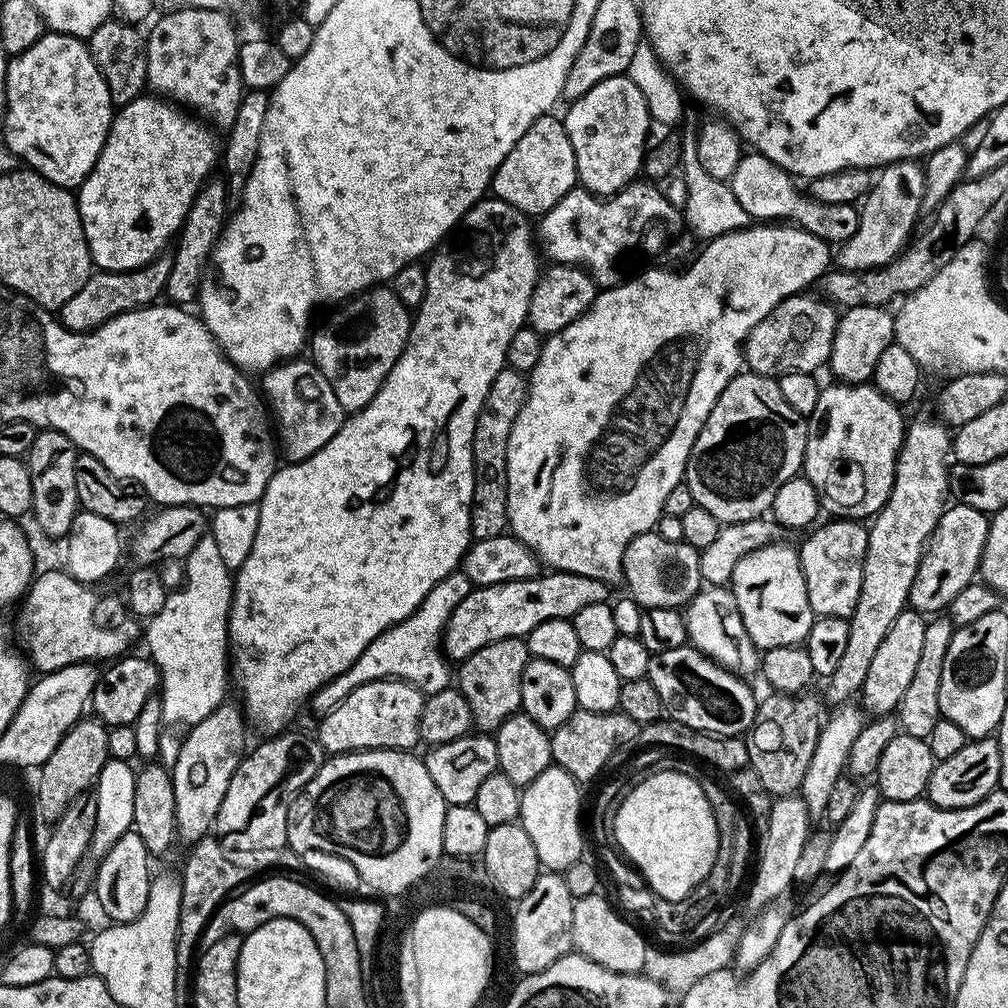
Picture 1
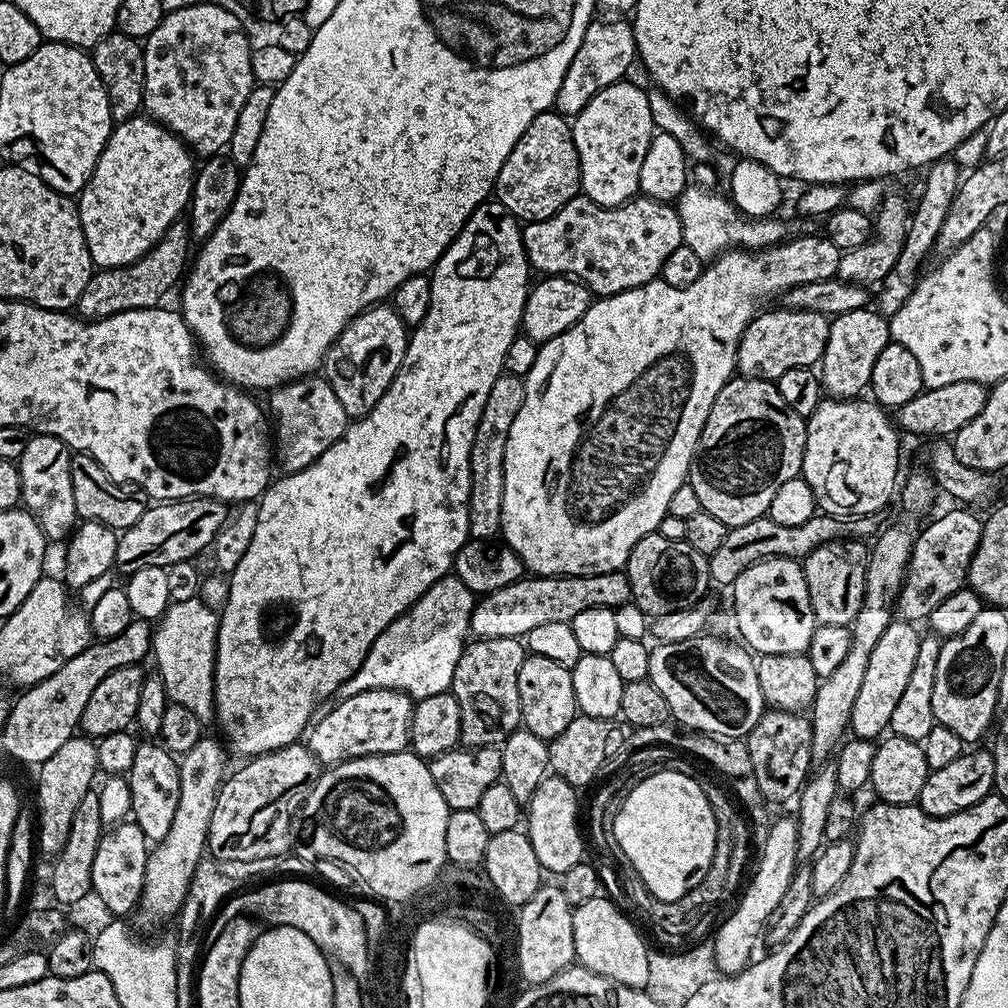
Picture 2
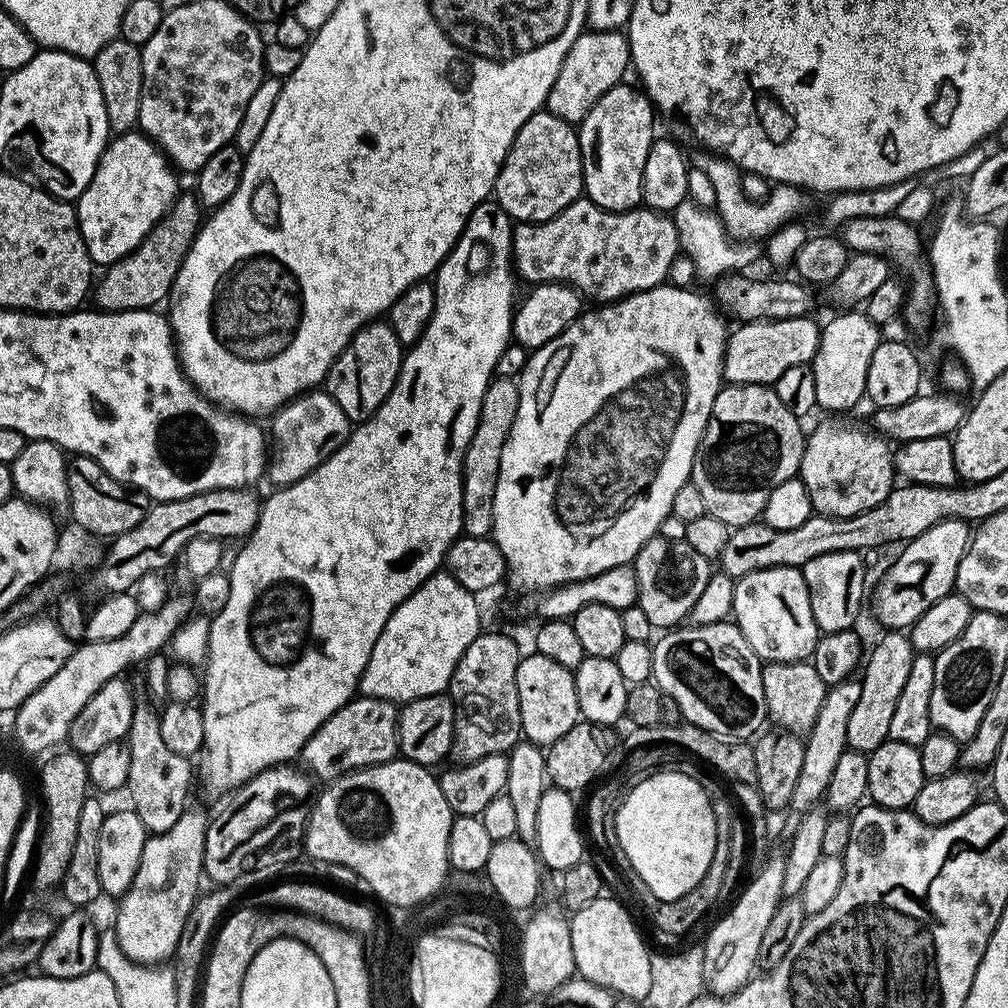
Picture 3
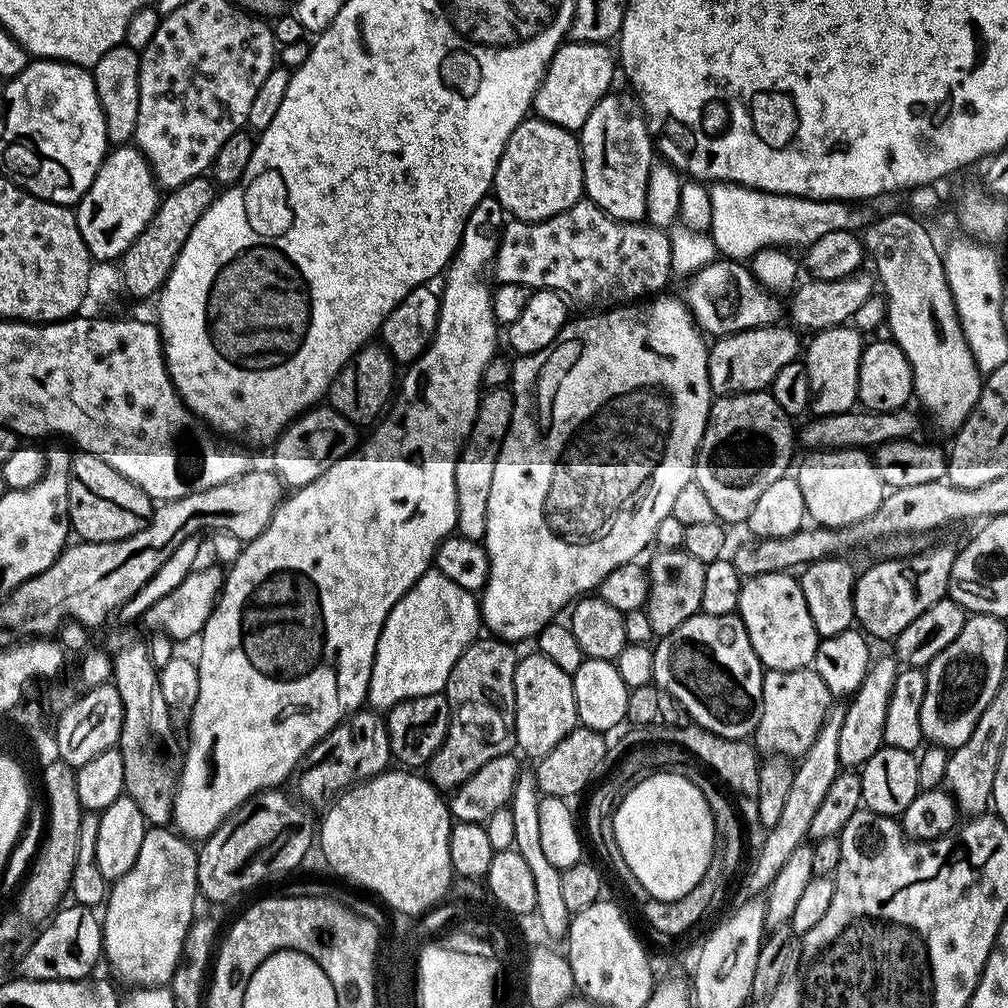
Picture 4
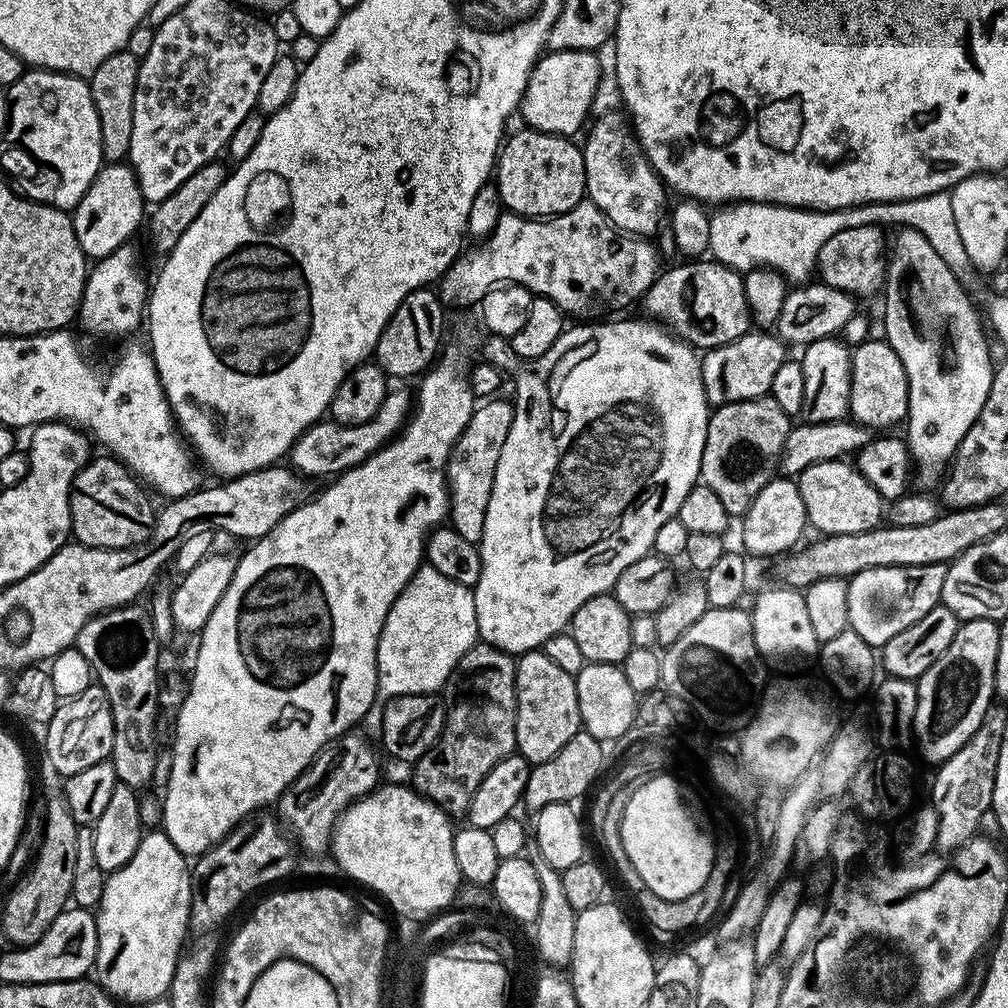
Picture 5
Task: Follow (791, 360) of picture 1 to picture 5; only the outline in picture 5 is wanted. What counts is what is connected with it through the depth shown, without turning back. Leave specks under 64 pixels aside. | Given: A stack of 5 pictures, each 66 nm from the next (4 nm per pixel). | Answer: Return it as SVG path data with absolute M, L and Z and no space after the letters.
M749 330L734 342L707 349L700 362L700 373L709 405L733 404L769 395L772 391L774 373L786 359L784 351L784 341L768 330Z

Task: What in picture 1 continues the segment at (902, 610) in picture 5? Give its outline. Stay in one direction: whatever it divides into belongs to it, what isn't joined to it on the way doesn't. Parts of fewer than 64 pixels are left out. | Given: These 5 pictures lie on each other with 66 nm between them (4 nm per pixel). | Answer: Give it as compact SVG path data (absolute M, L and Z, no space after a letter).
M956 502L945 507L938 526L924 546L918 574L914 574L914 586L910 586L908 603L915 611L921 614L943 613L954 598L962 594L964 587L977 579L982 550L986 546L988 522L989 517L982 510L974 510L974 506Z

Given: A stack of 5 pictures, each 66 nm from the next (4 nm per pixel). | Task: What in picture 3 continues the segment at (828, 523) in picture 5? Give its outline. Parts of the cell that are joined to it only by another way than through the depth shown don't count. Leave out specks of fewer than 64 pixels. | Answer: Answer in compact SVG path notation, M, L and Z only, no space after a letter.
M828 418L825 424L809 431L804 441L798 478L810 494L813 509L821 516L862 514L862 510L878 506L894 487L894 452L889 441L867 427L855 428L840 420Z

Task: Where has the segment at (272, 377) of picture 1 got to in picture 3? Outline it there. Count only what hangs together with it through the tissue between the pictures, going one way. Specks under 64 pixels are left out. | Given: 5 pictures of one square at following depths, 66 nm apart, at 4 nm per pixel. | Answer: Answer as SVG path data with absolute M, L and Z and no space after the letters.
M309 390L297 395L280 408L275 409L271 420L270 455L266 460L266 476L267 479L272 479L273 485L276 486L293 484L306 478L306 474L310 474L318 465L326 462L326 458L330 458L330 454L334 454L346 443L354 427L353 421L348 420L346 414L342 414L342 406L338 406L338 402L334 402L334 398L326 390Z

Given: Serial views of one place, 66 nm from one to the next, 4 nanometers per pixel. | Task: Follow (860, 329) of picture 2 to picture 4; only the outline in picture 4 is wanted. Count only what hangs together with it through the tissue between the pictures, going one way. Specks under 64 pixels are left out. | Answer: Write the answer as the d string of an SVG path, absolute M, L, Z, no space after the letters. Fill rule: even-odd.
M851 326L823 328L807 341L802 362L810 374L812 416L829 416L853 411L858 401L858 366L864 353L865 337L858 329ZM808 352L808 353L807 353Z

